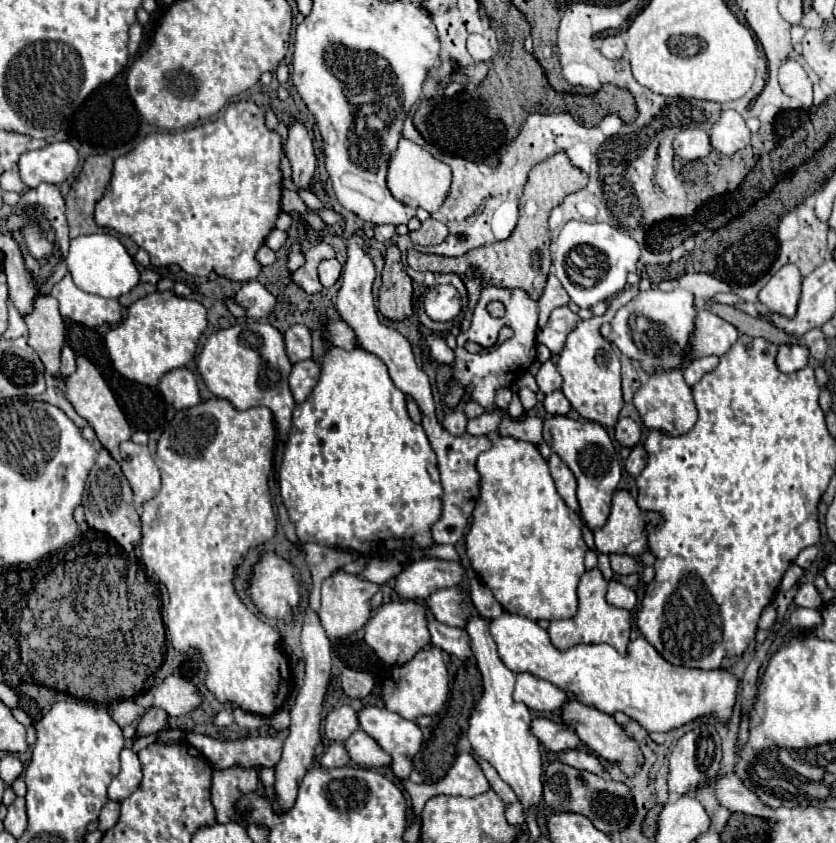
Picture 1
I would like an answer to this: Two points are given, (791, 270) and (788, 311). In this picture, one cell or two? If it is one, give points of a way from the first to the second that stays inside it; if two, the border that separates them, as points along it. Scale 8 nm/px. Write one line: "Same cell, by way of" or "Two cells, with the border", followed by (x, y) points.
Same cell, by way of (791, 291)

